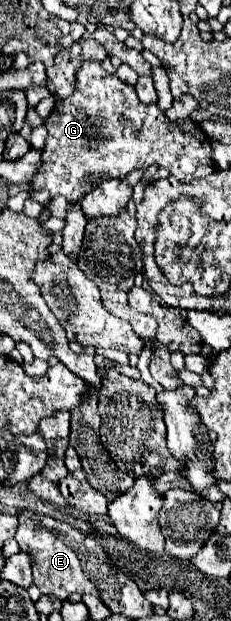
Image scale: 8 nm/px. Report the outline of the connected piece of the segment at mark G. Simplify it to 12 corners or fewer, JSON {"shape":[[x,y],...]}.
{"shape":[[83,62],[33,190],[77,202],[151,164],[215,172],[195,122]]}

